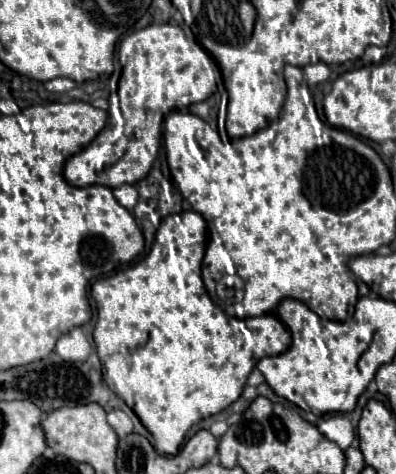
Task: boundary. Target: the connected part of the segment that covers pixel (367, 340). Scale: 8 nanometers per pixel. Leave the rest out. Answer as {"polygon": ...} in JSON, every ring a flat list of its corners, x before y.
{"polygon":[[283,299,277,307,277,313,279,313,279,319,289,327,289,331,293,335,293,343,285,353,281,353,277,357,263,357,257,363,257,369,263,373,269,387,279,397,285,397,287,401,295,403,303,411,307,411,307,409,313,413,347,413,347,411,353,411,357,397,369,385,369,381,361,375,357,361,359,361,359,355,369,349,369,345,373,343,373,335,377,333,373,319,369,319,365,313,357,311,351,321,335,323,335,321,317,317,307,305,303,305,295,299]]}

